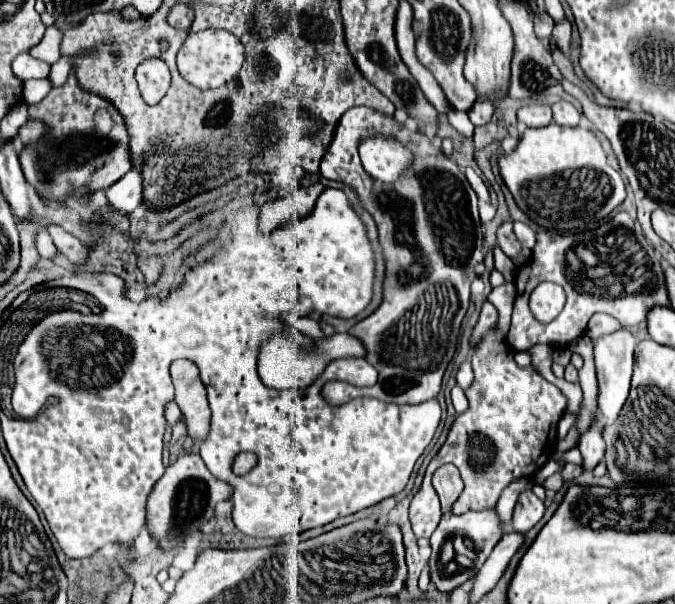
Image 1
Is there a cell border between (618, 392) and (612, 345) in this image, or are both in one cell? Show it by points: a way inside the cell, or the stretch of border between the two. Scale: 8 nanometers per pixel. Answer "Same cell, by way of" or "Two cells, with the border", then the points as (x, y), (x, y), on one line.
Same cell, by way of (613, 369)

